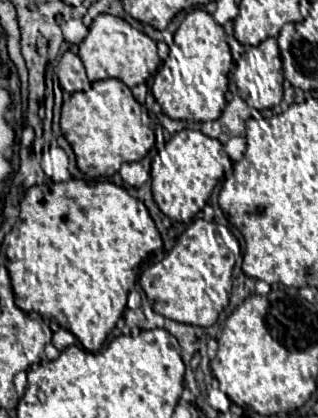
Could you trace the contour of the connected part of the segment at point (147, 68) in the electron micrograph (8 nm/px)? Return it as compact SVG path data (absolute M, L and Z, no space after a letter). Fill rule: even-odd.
M97 16L97 20L93 20L89 34L79 44L79 58L91 82L117 78L129 88L147 82L157 72L157 66L161 62L157 56L155 42L147 34L135 30L131 24L117 16Z

